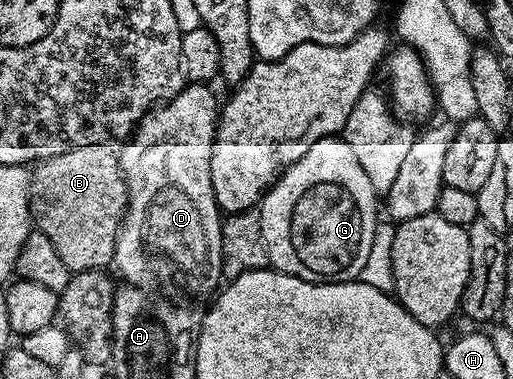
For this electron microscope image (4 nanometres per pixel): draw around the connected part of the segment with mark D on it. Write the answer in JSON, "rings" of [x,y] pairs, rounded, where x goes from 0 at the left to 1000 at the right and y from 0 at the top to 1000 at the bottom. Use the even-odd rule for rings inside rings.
{"rings":[[[368,222],[359,237],[351,237],[337,259],[316,266],[304,285],[275,314],[255,361],[234,388],[236,451],[244,467],[244,483],[251,499],[251,536],[244,541],[244,578],[236,586],[236,607],[228,617],[228,641],[220,668],[218,699],[228,702],[232,720],[244,731],[242,741],[255,755],[269,755],[277,770],[298,770],[312,755],[339,755],[361,776],[400,776],[405,765],[421,768],[423,734],[433,731],[431,718],[431,588],[435,559],[423,544],[419,507],[411,496],[411,391],[423,356],[423,317],[427,309],[427,259],[407,240],[400,222]]]}

